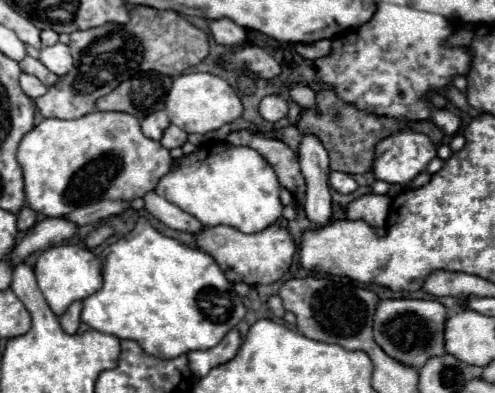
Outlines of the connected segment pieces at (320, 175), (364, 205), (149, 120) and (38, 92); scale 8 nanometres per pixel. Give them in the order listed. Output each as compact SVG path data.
M302 134L298 156L302 174L306 178L306 216L316 228L322 228L332 218L328 186L328 152L314 134Z
M366 194L348 204L346 216L348 216L348 220L364 220L366 224L372 224L374 228L380 228L386 222L388 206L390 206L388 196Z
M164 110L152 112L142 120L142 132L144 132L144 136L148 136L152 140L160 140L168 126L170 126L170 122L168 122L168 116Z
M22 72L22 76L20 76L20 86L22 86L22 90L24 90L32 100L40 98L40 96L46 92L46 86L44 86L36 76L26 74L26 72Z

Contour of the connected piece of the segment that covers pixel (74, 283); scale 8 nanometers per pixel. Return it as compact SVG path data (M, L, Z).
M78 244L48 248L40 254L38 262L34 264L34 270L38 278L38 288L42 290L48 306L56 316L62 316L74 300L86 300L88 296L92 296L92 292L96 292L102 284L100 260L88 248L82 248Z

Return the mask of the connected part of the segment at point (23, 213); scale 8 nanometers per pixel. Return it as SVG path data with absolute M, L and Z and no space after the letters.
M24 206L18 214L18 230L30 230L36 224L36 212L30 206Z

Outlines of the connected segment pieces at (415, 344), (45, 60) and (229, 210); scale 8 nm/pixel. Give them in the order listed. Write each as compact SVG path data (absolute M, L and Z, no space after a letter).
M380 300L374 314L374 340L394 360L404 366L422 368L428 358L444 354L444 326L448 312L434 300Z
M60 42L54 46L42 48L40 50L40 62L58 76L68 74L72 70L72 64L74 64L70 48L66 44L60 44Z
M208 142L192 154L174 160L172 170L156 192L184 212L196 216L204 226L232 226L246 234L258 234L274 224L284 206L280 204L280 182L274 168L252 148L226 148L224 142Z

